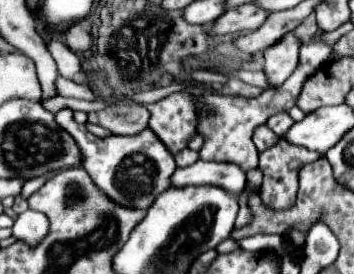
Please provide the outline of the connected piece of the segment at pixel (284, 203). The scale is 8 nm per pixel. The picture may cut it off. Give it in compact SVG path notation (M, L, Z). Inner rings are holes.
M278 140L274 146L260 152L258 168L264 174L260 198L272 210L286 210L296 202L298 172L304 164L318 160L320 154Z

